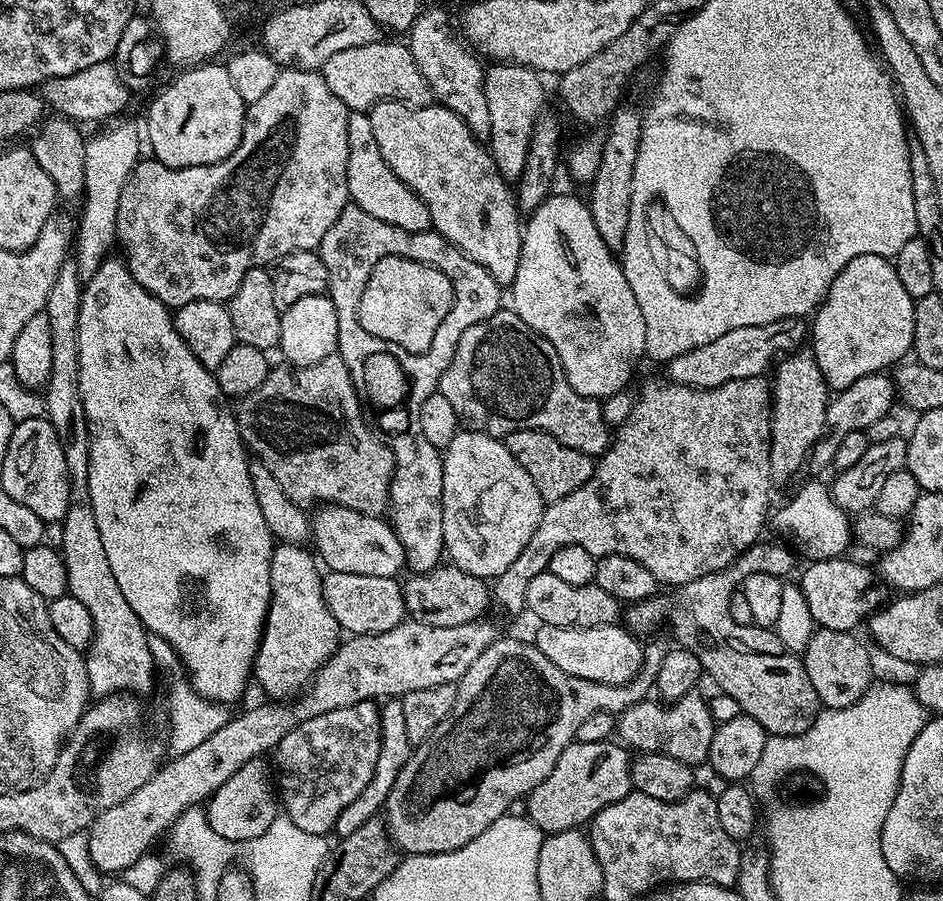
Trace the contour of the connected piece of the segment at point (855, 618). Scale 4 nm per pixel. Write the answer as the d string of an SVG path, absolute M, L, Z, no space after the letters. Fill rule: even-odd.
M848 559L813 560L804 573L799 573L798 583L806 596L806 606L810 606L810 614L821 628L852 632L885 603L885 585L878 582L874 572L872 577L870 569Z

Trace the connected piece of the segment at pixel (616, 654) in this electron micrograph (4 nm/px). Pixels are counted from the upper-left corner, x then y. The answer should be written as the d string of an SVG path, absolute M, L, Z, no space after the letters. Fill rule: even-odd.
M619 623L593 628L563 628L540 624L537 627L534 643L558 670L574 674L574 678L586 678L599 684L629 684L638 674L640 663L644 661L642 644L627 627Z

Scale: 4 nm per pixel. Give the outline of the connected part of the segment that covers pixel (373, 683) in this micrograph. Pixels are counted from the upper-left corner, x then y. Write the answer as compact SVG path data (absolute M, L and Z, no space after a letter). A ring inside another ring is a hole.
M411 618L405 619L392 630L385 633L368 633L349 635L336 649L336 653L316 672L310 683L295 698L287 702L264 702L257 708L248 708L241 716L233 715L218 730L209 732L207 736L197 739L196 745L186 754L172 756L171 759L158 769L150 778L126 798L126 802L118 802L118 806L110 806L102 814L98 814L96 821L87 829L88 856L92 864L100 872L116 872L123 874L127 868L134 866L138 858L149 855L152 843L163 837L171 826L186 809L203 805L208 798L215 794L220 786L246 762L251 759L267 757L294 726L314 718L318 714L326 714L330 710L342 710L342 706L354 706L358 702L374 700L383 702L389 698L399 698L410 694L410 690L423 690L425 686L442 686L443 684L456 684L466 670L470 670L470 662L486 650L498 638L498 632L488 618L481 618L474 622L466 622L462 626L430 626L420 624Z

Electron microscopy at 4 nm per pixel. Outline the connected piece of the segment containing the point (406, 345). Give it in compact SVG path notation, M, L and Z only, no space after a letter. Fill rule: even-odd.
M383 256L371 271L370 281L367 282L359 302L356 320L364 332L372 337L392 341L402 346L408 353L422 354L433 344L434 334L438 326L446 318L446 314L453 306L453 283L446 274L442 274L436 267L404 256Z

